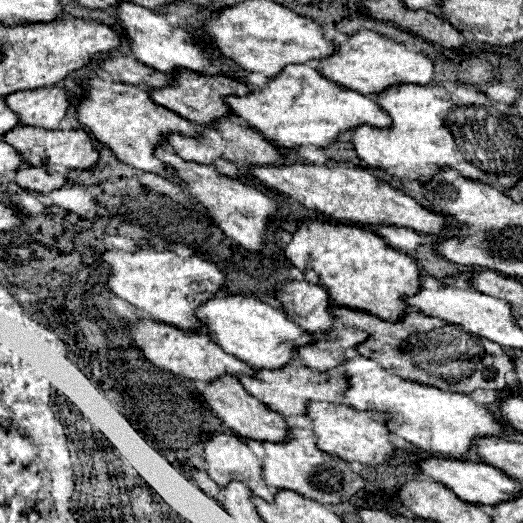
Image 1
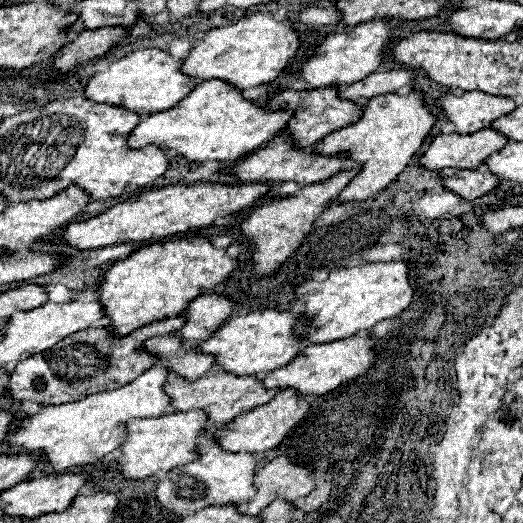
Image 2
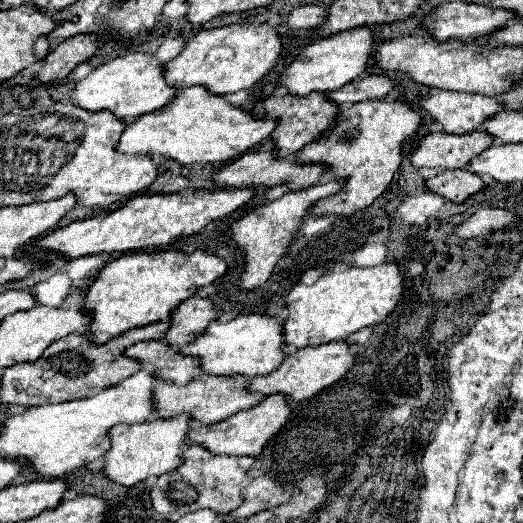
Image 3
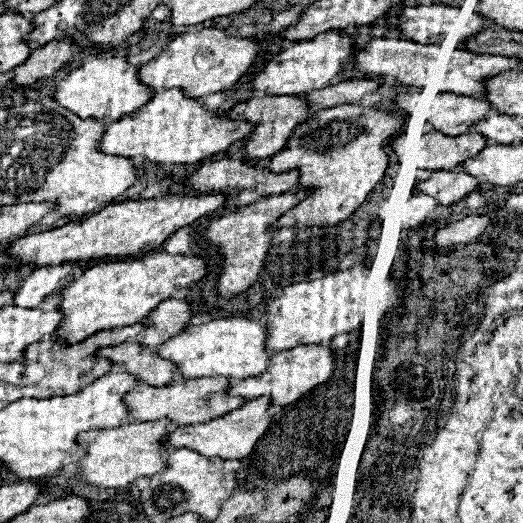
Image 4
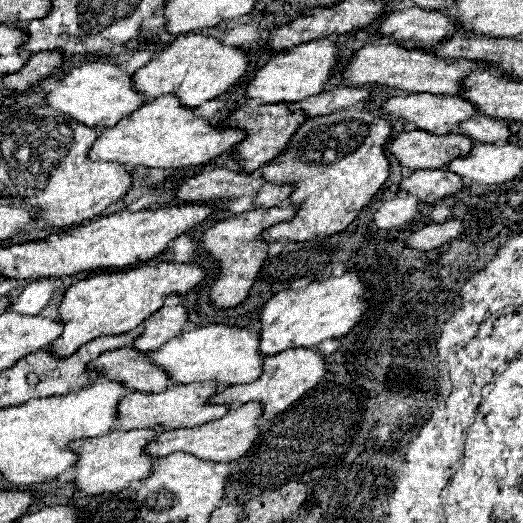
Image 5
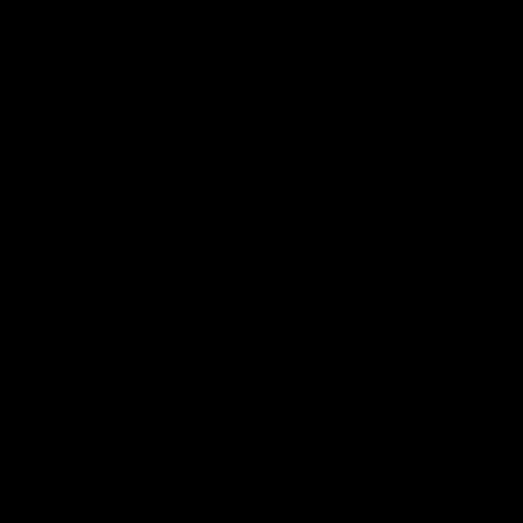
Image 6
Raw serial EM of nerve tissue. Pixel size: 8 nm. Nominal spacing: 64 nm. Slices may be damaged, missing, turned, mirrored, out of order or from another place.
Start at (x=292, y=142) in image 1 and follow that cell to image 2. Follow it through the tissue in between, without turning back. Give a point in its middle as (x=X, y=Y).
(x=215, y=123)

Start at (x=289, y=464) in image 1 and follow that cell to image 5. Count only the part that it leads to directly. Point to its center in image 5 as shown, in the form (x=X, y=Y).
(x=183, y=488)

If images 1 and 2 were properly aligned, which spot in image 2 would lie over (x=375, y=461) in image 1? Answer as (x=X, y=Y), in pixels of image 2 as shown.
(x=151, y=467)

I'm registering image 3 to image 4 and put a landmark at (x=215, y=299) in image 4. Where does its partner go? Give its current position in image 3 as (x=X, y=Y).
(x=223, y=301)

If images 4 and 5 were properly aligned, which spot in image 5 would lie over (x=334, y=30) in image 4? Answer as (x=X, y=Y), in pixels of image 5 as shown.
(x=342, y=32)

